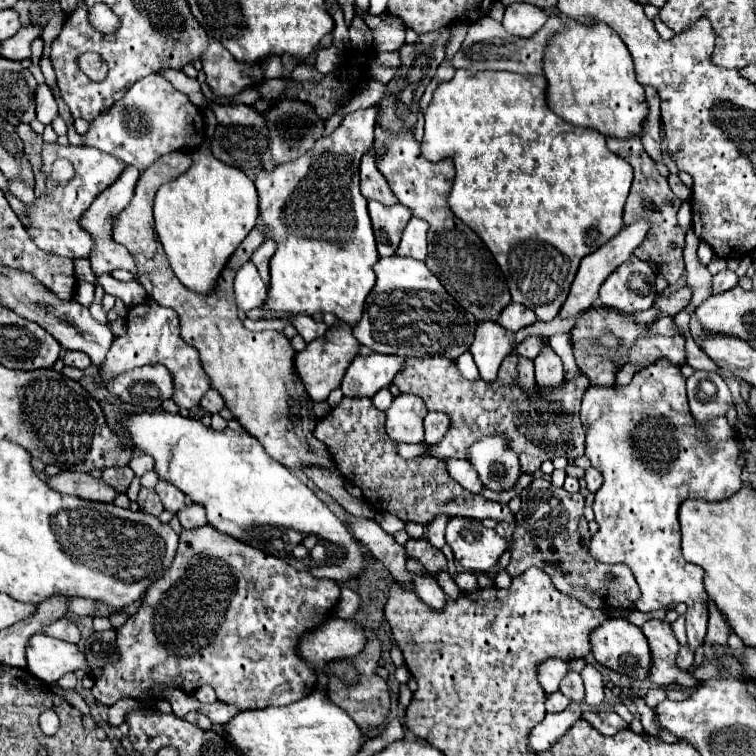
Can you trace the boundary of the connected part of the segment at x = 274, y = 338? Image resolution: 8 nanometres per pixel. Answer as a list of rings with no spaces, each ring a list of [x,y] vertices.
[[[170,152],[166,156],[160,156],[148,170],[144,170],[140,174],[130,204],[116,218],[114,240],[118,244],[124,244],[132,252],[138,268],[136,280],[144,286],[148,296],[154,302],[178,312],[182,340],[198,350],[200,364],[210,378],[212,388],[220,392],[226,408],[242,424],[242,428],[258,438],[264,450],[286,468],[296,470],[304,466],[320,466],[330,470],[336,464],[326,444],[318,442],[312,434],[316,426],[316,416],[312,412],[314,402],[310,400],[306,390],[300,388],[300,380],[294,372],[294,350],[288,338],[282,332],[248,332],[238,318],[232,280],[238,268],[246,264],[254,250],[266,240],[266,234],[254,228],[246,236],[246,240],[232,254],[224,272],[220,274],[212,296],[202,296],[188,290],[182,282],[178,282],[168,264],[166,252],[154,230],[154,194],[162,184],[184,174],[190,164],[190,152]]]

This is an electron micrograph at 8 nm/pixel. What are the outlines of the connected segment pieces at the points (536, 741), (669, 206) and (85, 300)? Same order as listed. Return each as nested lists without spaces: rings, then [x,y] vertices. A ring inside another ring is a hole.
[[[566,708],[558,714],[548,714],[532,732],[530,732],[530,746],[536,752],[548,750],[552,744],[556,744],[566,730],[574,726],[576,720],[580,720],[582,710],[578,708]]]
[[[608,138],[608,148],[624,158],[632,168],[634,168],[634,182],[630,188],[628,202],[624,206],[624,224],[632,224],[634,220],[646,218],[650,224],[650,232],[646,234],[646,240],[634,250],[638,258],[650,264],[656,274],[664,276],[668,284],[676,284],[678,278],[684,274],[684,260],[682,260],[682,250],[684,250],[684,230],[678,228],[676,214],[682,206],[682,200],[672,194],[666,176],[662,176],[654,164],[654,160],[646,154],[642,142],[638,138],[628,138],[628,140],[616,140]]]
[[[78,282],[78,288],[76,288],[74,298],[76,298],[82,306],[90,308],[90,306],[92,306],[92,302],[94,302],[94,284],[88,284],[88,282]]]

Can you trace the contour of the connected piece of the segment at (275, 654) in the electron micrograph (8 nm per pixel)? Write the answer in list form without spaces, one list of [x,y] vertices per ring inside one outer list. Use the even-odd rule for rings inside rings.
[[[210,524],[198,528],[196,532],[182,530],[182,534],[180,534],[180,548],[176,552],[176,558],[174,558],[172,566],[162,574],[162,578],[158,578],[158,582],[154,582],[146,590],[146,596],[142,600],[142,608],[138,608],[138,612],[134,616],[130,616],[128,622],[118,630],[120,660],[114,662],[108,668],[102,668],[102,674],[96,678],[96,684],[92,686],[92,694],[94,694],[96,702],[100,702],[104,706],[112,706],[120,698],[144,700],[144,698],[152,696],[154,688],[178,688],[178,690],[182,690],[186,694],[192,694],[200,686],[210,684],[216,690],[220,702],[236,704],[236,706],[240,706],[240,710],[254,710],[254,708],[266,708],[266,706],[288,706],[288,704],[294,704],[296,700],[308,696],[314,690],[314,686],[316,686],[316,672],[312,668],[308,668],[306,662],[302,662],[302,658],[298,656],[296,644],[304,636],[304,632],[320,626],[324,620],[330,618],[338,598],[340,598],[340,586],[334,580],[318,580],[316,576],[310,576],[308,572],[298,572],[296,568],[292,568],[290,564],[286,564],[284,560],[280,560],[276,556],[264,554],[262,550],[256,550],[256,548],[252,548],[248,544],[242,544],[242,542],[238,542],[238,540],[226,536],[226,534],[216,532]]]

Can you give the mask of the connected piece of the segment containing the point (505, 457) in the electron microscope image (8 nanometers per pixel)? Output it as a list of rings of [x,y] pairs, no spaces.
[[[500,436],[482,438],[480,442],[472,444],[468,456],[480,480],[490,490],[510,490],[520,476],[518,456],[506,446],[506,442],[502,442]]]

